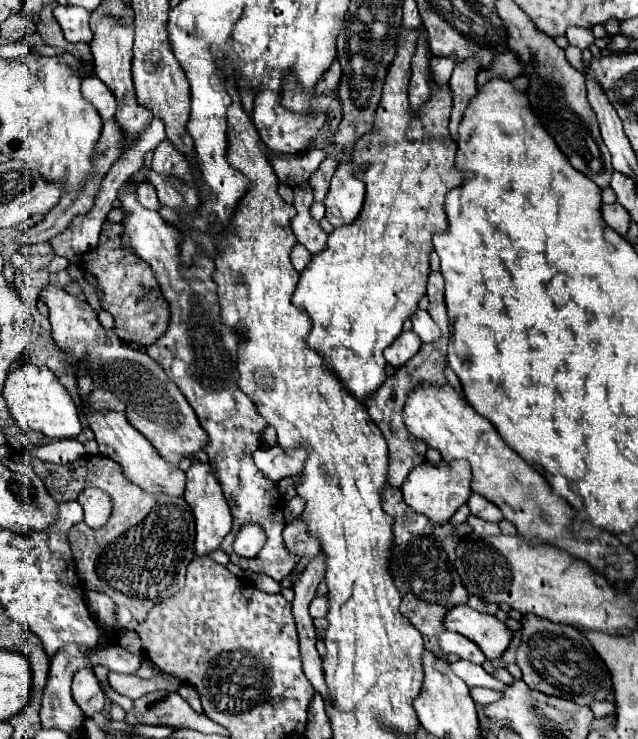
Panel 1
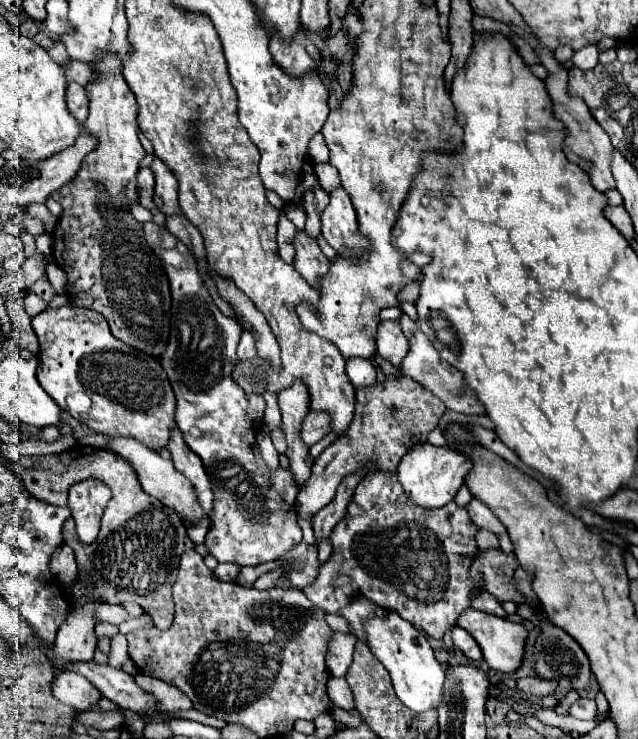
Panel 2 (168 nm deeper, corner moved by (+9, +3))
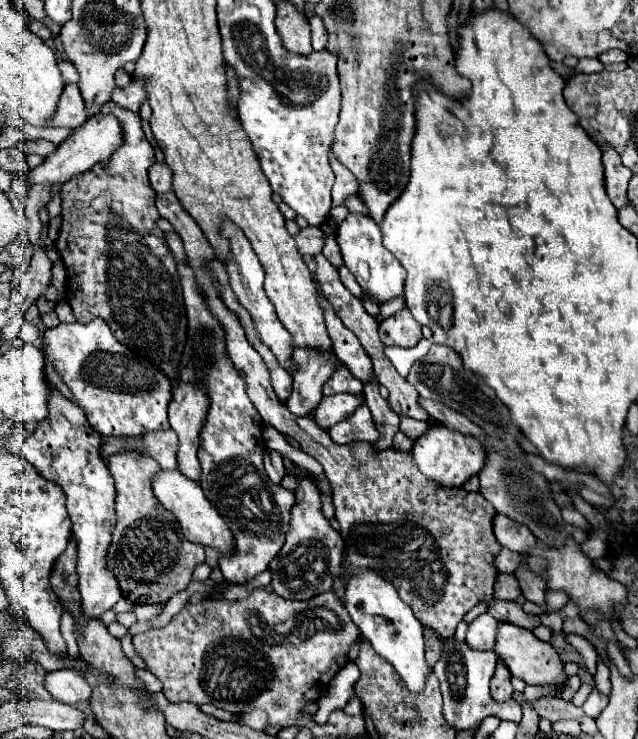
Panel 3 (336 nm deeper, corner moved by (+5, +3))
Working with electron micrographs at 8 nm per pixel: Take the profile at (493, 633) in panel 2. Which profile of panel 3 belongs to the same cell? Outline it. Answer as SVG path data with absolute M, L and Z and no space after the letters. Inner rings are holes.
M500 623L494 651L508 665L510 673L514 677L520 677L524 683L538 685L538 687L554 685L556 687L556 695L560 695L560 691L566 687L568 677L564 675L564 663L562 663L560 655L556 653L556 649L550 643L544 643L544 641L536 639L532 631L526 631L526 629L508 625L508 623Z

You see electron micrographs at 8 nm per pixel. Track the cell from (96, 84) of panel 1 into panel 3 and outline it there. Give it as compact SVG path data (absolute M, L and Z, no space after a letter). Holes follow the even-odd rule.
M66 85L58 107L54 111L54 117L50 119L50 127L80 127L86 121L86 109L84 109L84 99L80 97L78 85Z

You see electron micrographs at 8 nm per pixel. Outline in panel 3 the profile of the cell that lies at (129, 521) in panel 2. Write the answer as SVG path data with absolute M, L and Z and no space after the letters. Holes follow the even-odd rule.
M126 451L108 459L108 469L116 483L116 529L108 551L108 569L118 579L122 595L134 605L166 603L174 593L184 591L196 565L204 563L204 547L190 543L164 505L154 497L152 479L160 465L142 453Z

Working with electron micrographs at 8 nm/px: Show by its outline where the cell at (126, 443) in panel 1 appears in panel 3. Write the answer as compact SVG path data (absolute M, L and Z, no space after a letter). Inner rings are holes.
M162 469L156 477L154 477L154 495L156 499L178 519L182 533L188 541L192 543L200 543L204 547L212 547L220 553L228 553L230 549L234 549L234 535L230 531L230 527L224 523L224 519L216 513L216 509L210 505L210 501L206 499L206 495L202 493L200 485L192 479L188 479L186 475L182 475L178 469Z

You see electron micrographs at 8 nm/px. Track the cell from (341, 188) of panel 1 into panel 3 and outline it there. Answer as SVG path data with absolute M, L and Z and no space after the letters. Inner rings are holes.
M350 213L348 219L338 225L336 241L340 245L340 251L342 251L342 257L344 257L344 265L352 271L352 275L356 277L356 281L360 283L360 287L366 293L374 295L382 303L388 303L390 299L404 295L406 271L400 265L400 261L388 249L384 249L380 227L370 217Z

